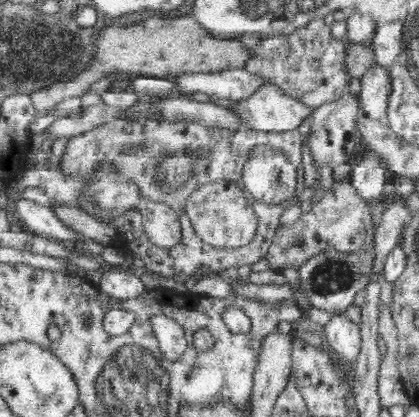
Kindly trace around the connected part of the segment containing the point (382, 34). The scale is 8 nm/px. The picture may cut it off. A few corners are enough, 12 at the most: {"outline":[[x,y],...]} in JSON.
{"outline":[[403,23],[374,32],[375,60],[386,69],[402,50]]}

